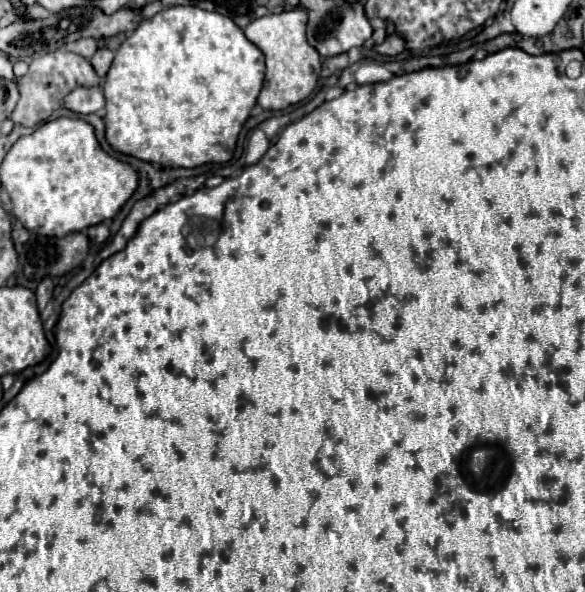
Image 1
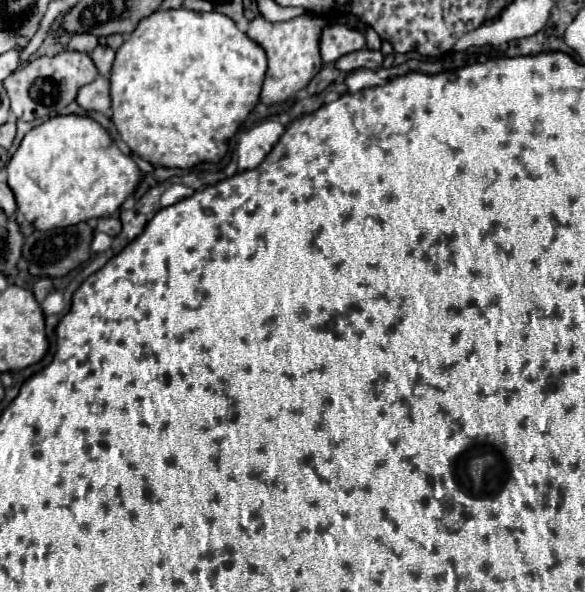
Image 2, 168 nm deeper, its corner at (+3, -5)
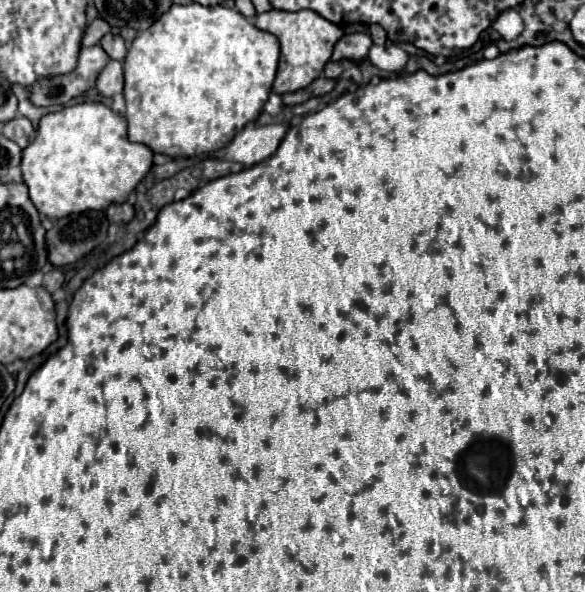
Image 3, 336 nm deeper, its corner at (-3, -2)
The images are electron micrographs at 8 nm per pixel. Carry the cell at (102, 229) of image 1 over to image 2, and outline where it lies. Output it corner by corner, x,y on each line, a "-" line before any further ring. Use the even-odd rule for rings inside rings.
105,217
105,219
97,221
95,231
101,231
101,233
107,233
107,235
115,237
121,231
121,223
119,223
117,217

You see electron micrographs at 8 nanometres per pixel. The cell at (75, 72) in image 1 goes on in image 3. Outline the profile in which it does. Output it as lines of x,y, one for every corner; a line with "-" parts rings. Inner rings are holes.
97,44
91,48
81,48
79,64
73,72
65,76
49,76
45,80
37,80
31,90
31,100
37,106
53,106
53,104
67,104
71,98
83,94
85,90
95,86
97,76
107,66
109,56

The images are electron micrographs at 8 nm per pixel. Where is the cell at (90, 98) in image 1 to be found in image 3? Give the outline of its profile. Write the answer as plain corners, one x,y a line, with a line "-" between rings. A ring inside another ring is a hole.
109,60
101,76
97,78
97,90
103,96
113,96
123,90
123,62

